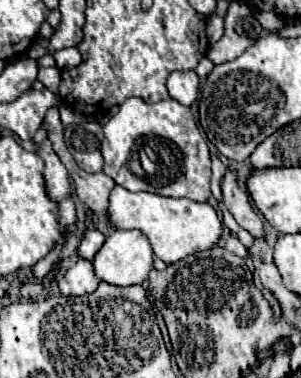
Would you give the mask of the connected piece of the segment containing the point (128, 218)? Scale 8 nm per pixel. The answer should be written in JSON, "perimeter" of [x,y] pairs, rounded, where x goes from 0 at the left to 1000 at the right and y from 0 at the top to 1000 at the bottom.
{"perimeter":[[[382,492],[369,503],[369,524],[362,524],[362,566],[369,566],[369,593],[382,603],[402,608],[435,608],[455,603],[468,608],[502,651],[522,683],[548,688],[548,693],[588,693],[654,661],[694,661],[708,656],[728,630],[734,630],[734,608],[741,608],[741,587],[721,571],[721,556],[694,540],[694,534],[641,534],[628,524],[555,524],[555,519],[528,519],[528,513],[502,513],[502,508],[429,508],[409,492]]]}

